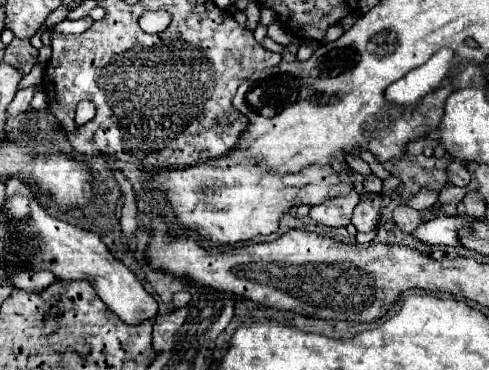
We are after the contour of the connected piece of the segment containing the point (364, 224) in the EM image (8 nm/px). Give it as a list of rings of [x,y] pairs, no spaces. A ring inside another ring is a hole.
[[[366,191],[360,193],[360,203],[356,205],[354,215],[352,215],[352,225],[358,231],[370,231],[378,223],[380,201],[382,201],[380,193],[366,193]]]

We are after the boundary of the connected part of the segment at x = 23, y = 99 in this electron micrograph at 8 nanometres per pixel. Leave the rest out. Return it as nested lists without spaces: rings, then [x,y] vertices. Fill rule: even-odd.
[[[35,86],[18,90],[14,99],[9,104],[7,112],[12,116],[17,116],[20,113],[26,112],[30,108],[30,102],[35,93]]]

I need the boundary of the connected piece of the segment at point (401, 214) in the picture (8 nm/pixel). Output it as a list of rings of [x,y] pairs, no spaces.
[[[400,205],[396,211],[394,211],[394,221],[406,231],[406,233],[412,233],[420,223],[428,221],[434,217],[434,211],[430,209],[422,209],[422,211],[416,211],[408,205]]]

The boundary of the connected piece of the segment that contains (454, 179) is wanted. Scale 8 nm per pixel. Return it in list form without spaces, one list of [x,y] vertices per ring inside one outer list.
[[[450,161],[448,163],[448,169],[446,169],[446,175],[448,175],[448,181],[452,185],[458,185],[458,187],[468,187],[472,175],[468,171],[468,167],[460,161]]]

